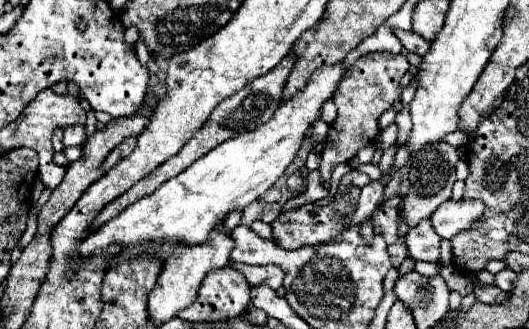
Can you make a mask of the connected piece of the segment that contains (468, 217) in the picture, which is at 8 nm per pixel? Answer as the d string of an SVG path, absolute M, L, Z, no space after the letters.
M448 200L432 214L432 226L440 238L452 238L460 230L472 226L476 218L484 212L484 202L480 200Z

